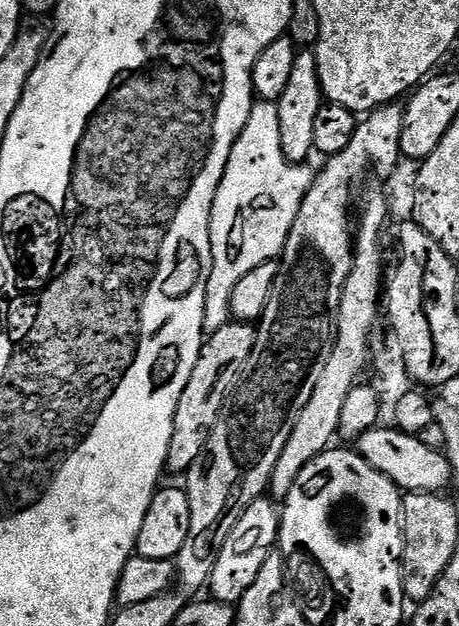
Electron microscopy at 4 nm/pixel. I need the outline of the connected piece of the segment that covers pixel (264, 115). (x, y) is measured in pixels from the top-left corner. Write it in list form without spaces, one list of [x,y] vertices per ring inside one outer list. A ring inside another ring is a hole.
[[[254,101],[243,132],[235,140],[231,148],[231,156],[227,160],[227,168],[223,172],[223,180],[215,192],[215,200],[211,208],[209,231],[211,232],[211,252],[213,253],[213,271],[207,284],[205,297],[205,331],[212,333],[231,322],[230,306],[232,293],[240,278],[252,269],[259,268],[265,262],[276,259],[285,248],[285,241],[291,232],[291,224],[309,189],[311,170],[308,165],[289,162],[283,156],[279,144],[279,112],[276,102]]]

